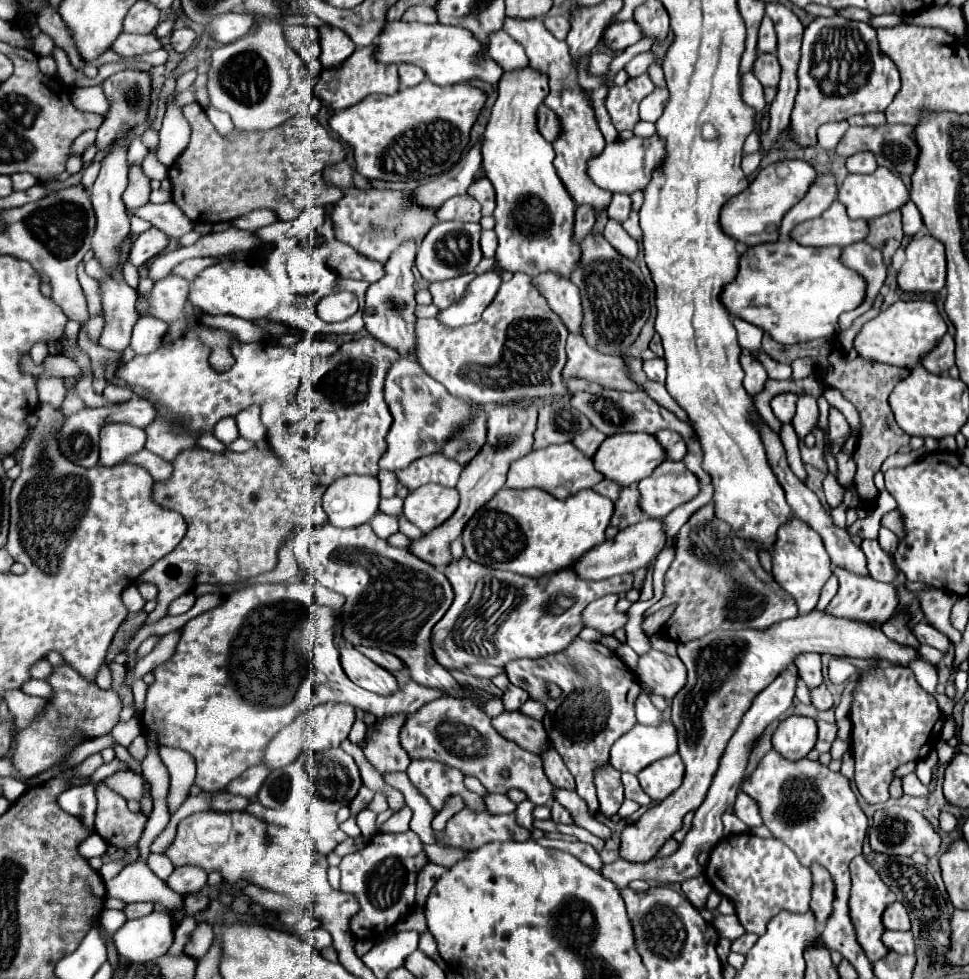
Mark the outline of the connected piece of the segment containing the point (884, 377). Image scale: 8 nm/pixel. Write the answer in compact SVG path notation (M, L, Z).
M764 333L762 349L772 359L776 359L778 363L786 363L786 365L790 365L796 357L808 355L820 367L822 383L826 383L828 387L840 389L842 395L856 405L856 409L860 411L860 419L862 419L862 435L858 437L858 449L854 453L854 461L858 465L854 483L856 483L856 489L858 489L858 495L862 501L874 501L878 497L878 491L872 483L876 471L880 471L880 465L886 461L888 455L896 453L902 445L908 445L908 441L910 441L910 435L906 435L896 425L892 409L888 405L888 395L892 393L892 389L896 387L898 381L908 377L910 369L862 361L860 357L846 361L844 353L838 351L838 345L834 341L810 341L810 343L800 343L800 345L780 345L768 333Z

